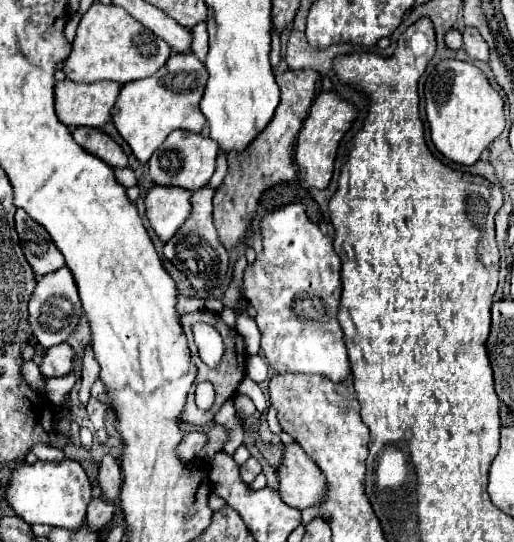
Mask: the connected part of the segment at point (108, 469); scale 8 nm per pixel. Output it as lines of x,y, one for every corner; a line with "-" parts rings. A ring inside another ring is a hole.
106,453
98,465
98,485
108,501
114,501
120,491
120,467
118,461

